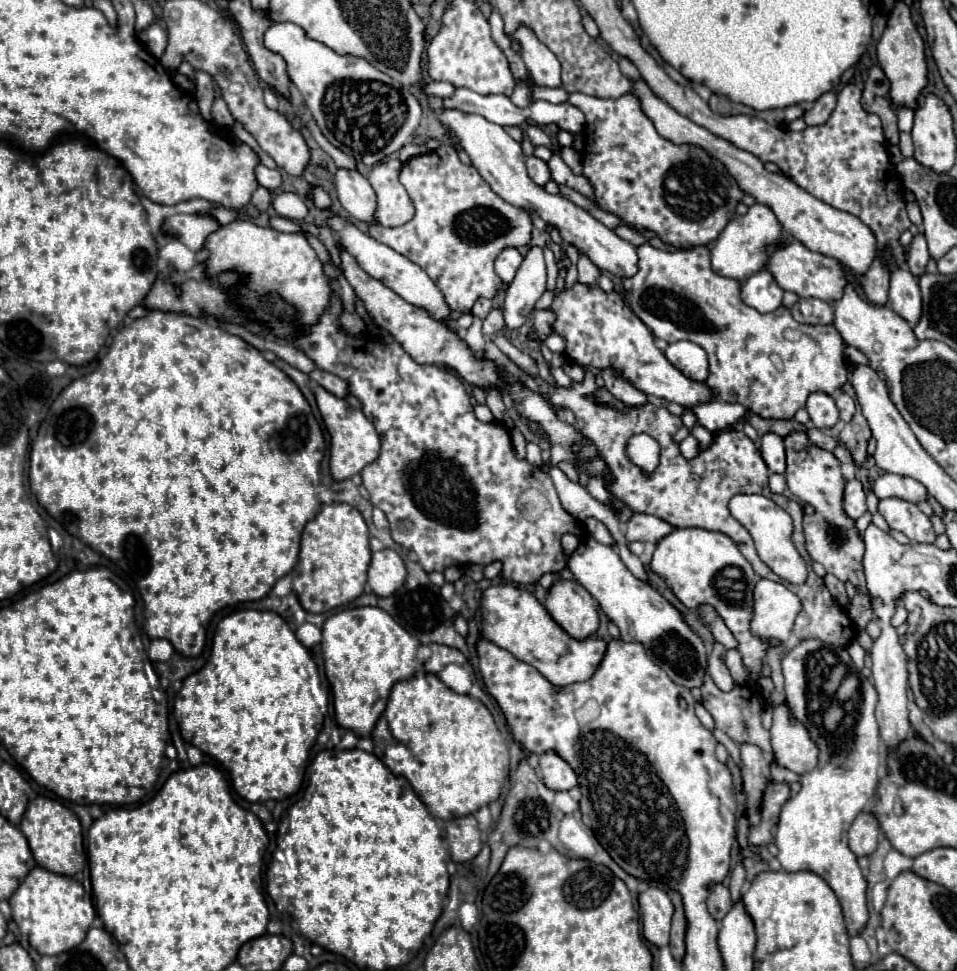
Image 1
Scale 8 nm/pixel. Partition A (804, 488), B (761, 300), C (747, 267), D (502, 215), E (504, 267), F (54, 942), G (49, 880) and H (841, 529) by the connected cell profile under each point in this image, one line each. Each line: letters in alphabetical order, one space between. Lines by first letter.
A H
B
C
D
E
F G

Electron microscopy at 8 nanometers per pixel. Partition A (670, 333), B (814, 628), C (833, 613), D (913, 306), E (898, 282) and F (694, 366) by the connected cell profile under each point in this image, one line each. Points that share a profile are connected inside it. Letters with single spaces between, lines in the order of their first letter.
A
B C
D E
F

